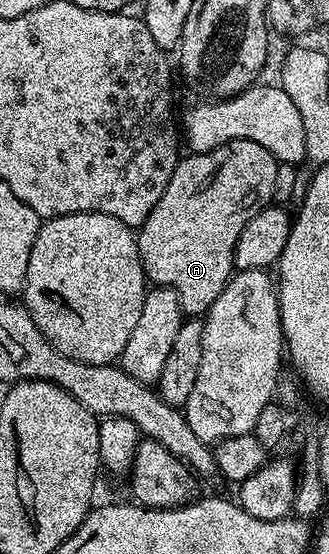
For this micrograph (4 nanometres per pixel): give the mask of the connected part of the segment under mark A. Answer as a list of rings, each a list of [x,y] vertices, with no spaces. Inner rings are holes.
[[[231,140],[217,148],[217,156],[214,148],[213,158],[205,158],[205,152],[184,155],[173,170],[173,178],[169,178],[165,194],[161,194],[157,206],[153,206],[149,218],[145,218],[145,222],[138,229],[137,239],[144,277],[152,285],[173,289],[183,307],[184,317],[199,318],[207,313],[231,279],[235,268],[237,238],[241,238],[241,230],[245,230],[249,218],[253,218],[253,214],[272,203],[280,166],[273,154],[265,150],[265,146],[257,146],[257,142],[252,140]],[[235,174],[237,192],[213,192],[213,186],[219,186],[219,182],[221,188],[233,188]]]

